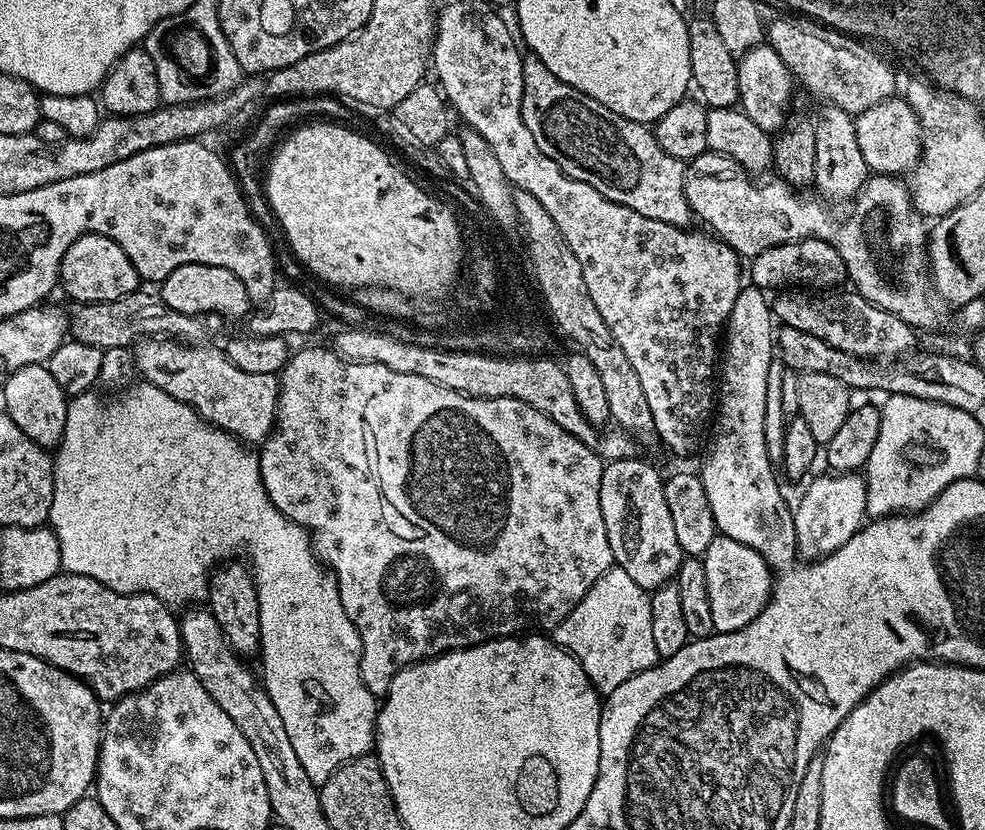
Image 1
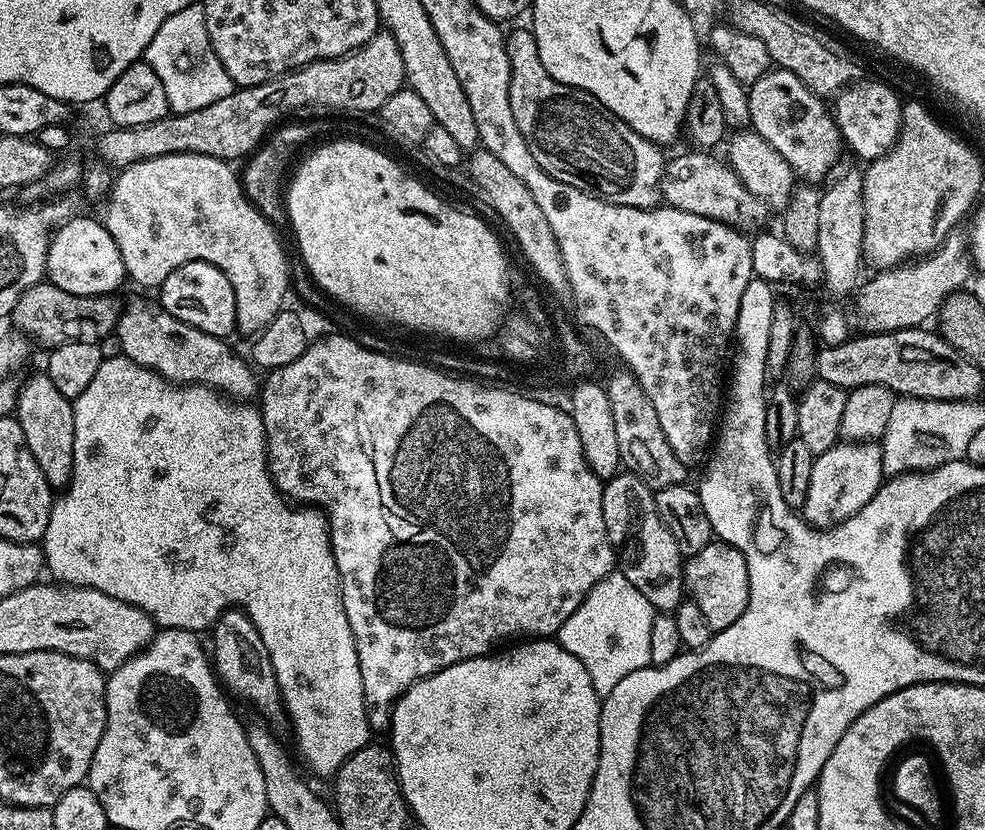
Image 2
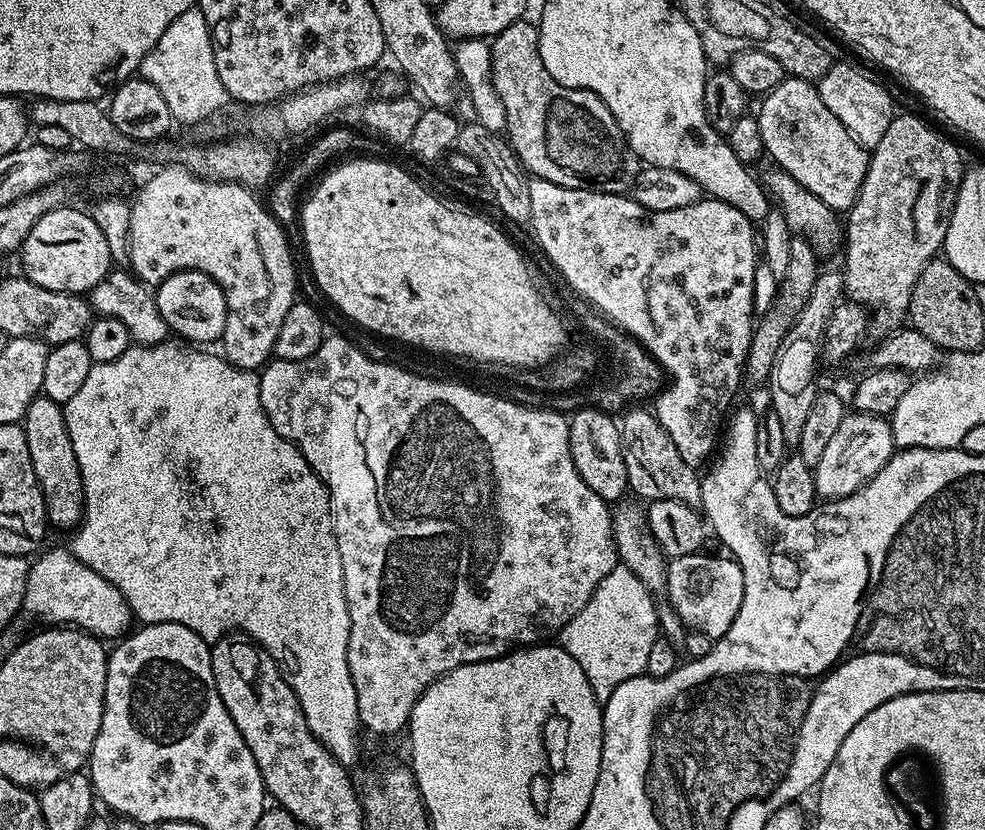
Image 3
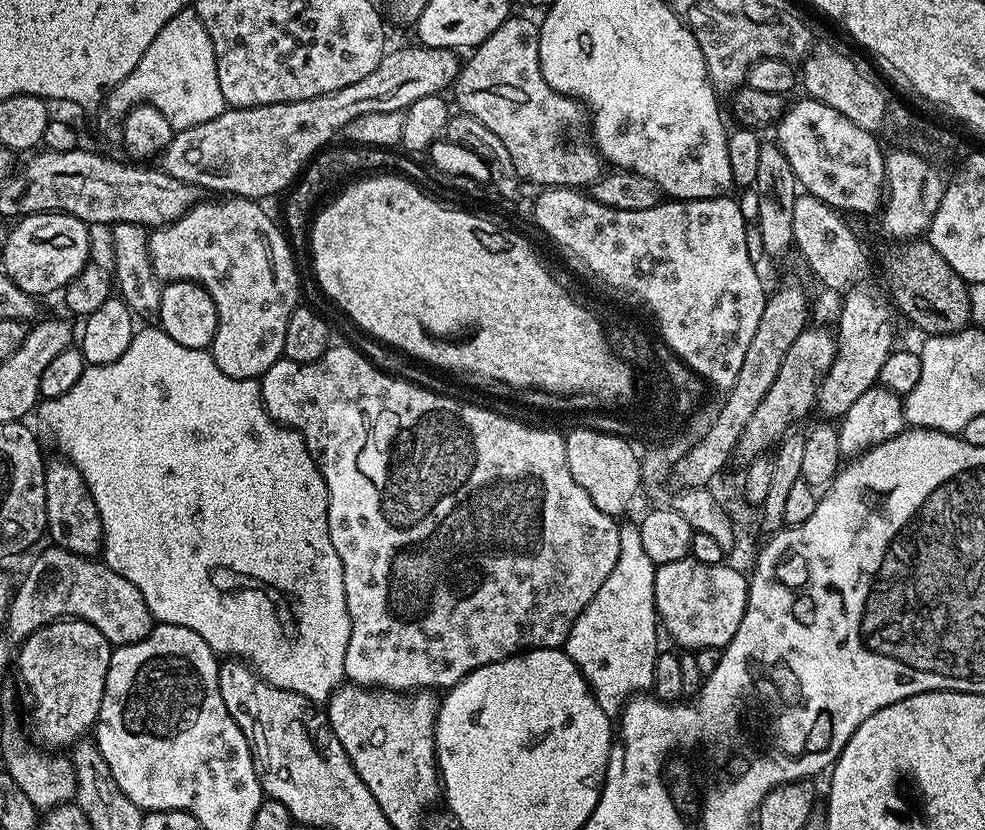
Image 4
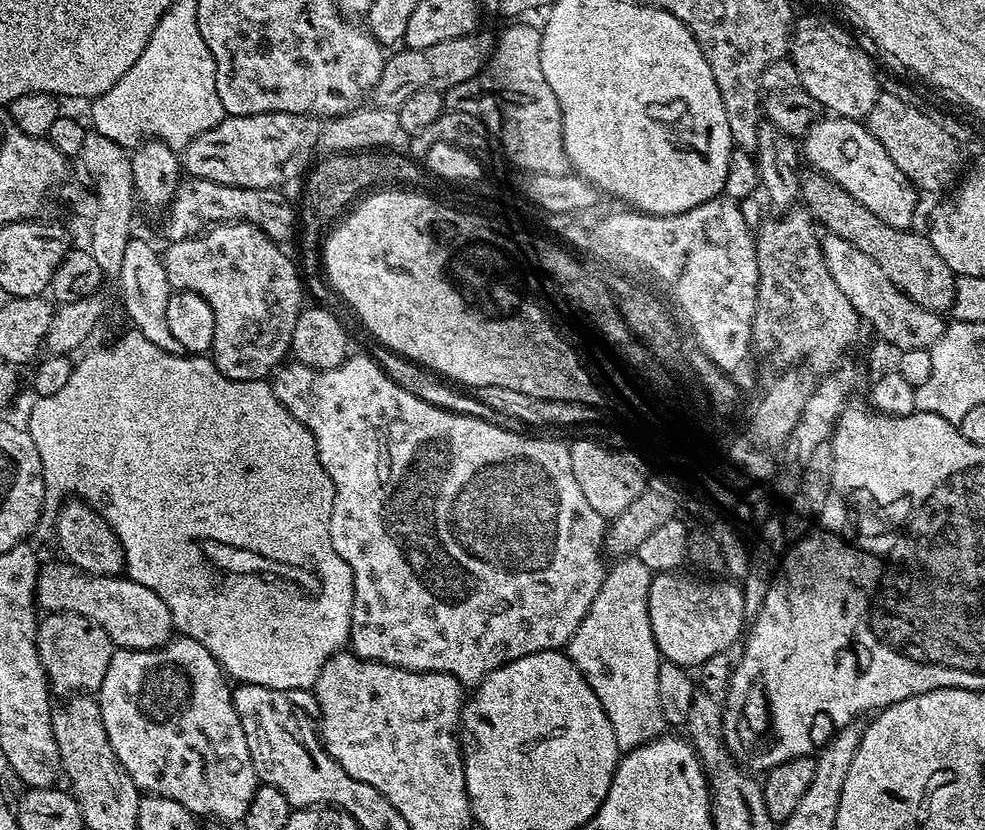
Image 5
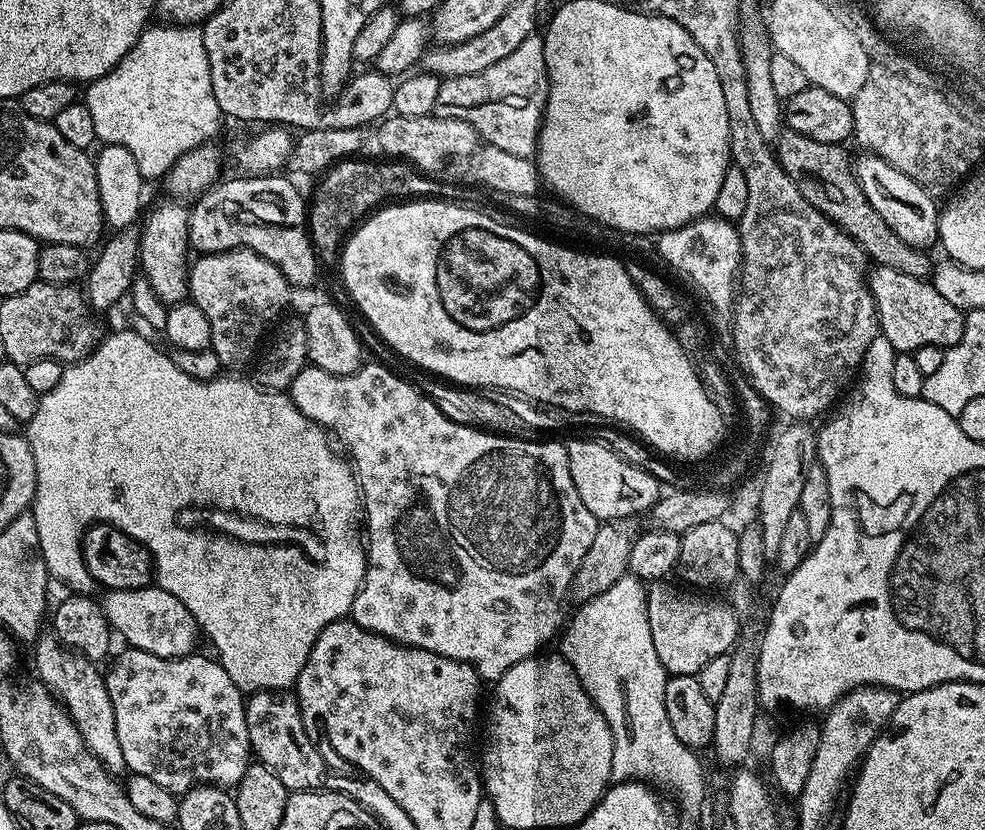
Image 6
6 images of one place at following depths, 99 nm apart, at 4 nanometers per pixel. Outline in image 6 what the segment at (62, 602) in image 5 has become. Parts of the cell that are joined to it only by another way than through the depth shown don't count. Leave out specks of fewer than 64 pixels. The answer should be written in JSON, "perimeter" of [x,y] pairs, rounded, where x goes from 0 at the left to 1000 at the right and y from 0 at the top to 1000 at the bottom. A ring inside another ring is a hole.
{"perimeter":[[[153,704],[150,705],[148,708],[125,708],[125,710],[113,710],[112,712],[109,712],[107,714],[107,719],[105,719],[104,723],[104,731],[106,735],[106,739],[109,742],[109,747],[111,752],[113,753],[115,760],[122,767],[122,765],[128,771],[126,772],[131,780],[142,782],[145,786],[156,788],[157,792],[162,793],[173,793],[176,795],[179,792],[187,792],[194,789],[200,781],[198,781],[201,769],[203,770],[203,760],[200,754],[200,749],[195,740],[189,733],[187,729],[185,729],[185,725],[181,723],[181,720],[178,720],[177,716],[173,716],[172,712],[164,711],[161,705]]]}

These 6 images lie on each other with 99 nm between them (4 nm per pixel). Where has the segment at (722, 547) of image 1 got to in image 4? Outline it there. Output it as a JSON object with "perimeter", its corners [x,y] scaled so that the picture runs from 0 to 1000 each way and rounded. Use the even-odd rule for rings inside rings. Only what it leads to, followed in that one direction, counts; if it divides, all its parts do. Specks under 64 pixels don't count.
{"perimeter":[[[695,672],[688,677],[676,677],[675,680],[669,681],[666,686],[666,695],[664,696],[664,725],[666,727],[666,740],[669,751],[687,771],[691,777],[689,778],[694,783],[710,783],[713,781],[729,781],[735,782],[739,775],[745,769],[745,764],[749,764],[749,754],[753,754],[753,740],[757,740],[757,725],[759,724],[759,701],[760,695],[755,694],[747,684],[742,684],[742,678],[736,677],[733,680],[714,680],[708,675],[702,672]]]}

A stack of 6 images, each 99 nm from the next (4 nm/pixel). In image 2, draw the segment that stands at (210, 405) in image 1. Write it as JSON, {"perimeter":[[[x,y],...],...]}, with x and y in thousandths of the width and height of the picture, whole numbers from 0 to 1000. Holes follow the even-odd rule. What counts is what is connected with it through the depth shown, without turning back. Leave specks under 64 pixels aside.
{"perimeter":[[[134,361],[125,367],[122,386],[118,389],[117,407],[122,411],[122,422],[131,434],[135,434],[140,441],[151,443],[153,448],[173,458],[177,463],[208,463],[210,467],[217,467],[224,475],[230,475],[245,484],[252,484],[261,476],[262,453],[257,440],[251,433],[248,434],[242,425],[236,424],[230,408],[222,405],[214,405],[189,388],[181,388],[161,365],[150,361]]]}

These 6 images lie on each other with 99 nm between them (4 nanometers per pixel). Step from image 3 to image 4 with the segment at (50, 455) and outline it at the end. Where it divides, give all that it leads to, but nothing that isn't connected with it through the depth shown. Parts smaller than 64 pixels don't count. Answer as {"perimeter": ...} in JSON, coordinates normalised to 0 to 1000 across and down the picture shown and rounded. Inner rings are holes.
{"perimeter":[[[50,553],[45,566],[48,645],[53,645],[52,654],[58,660],[66,660],[85,671],[101,671],[106,658],[106,635],[102,628],[99,610],[89,594],[83,571],[74,561],[72,554],[60,553]]]}

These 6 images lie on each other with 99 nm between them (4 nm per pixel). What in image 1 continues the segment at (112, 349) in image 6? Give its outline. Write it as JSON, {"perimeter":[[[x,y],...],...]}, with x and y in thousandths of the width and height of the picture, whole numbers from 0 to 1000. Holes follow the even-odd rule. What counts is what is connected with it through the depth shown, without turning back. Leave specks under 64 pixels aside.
{"perimeter":[[[149,460],[141,461],[130,465],[135,467],[127,466],[125,469],[127,472],[123,477],[116,478],[115,482],[105,482],[104,478],[96,477],[98,475],[96,471],[90,470],[81,477],[72,478],[69,483],[67,518],[55,545],[53,608],[48,625],[53,642],[59,648],[62,686],[71,692],[95,696],[104,701],[104,706],[129,718],[147,713],[172,730],[180,730],[179,728],[195,730],[210,719],[213,690],[220,681],[224,677],[239,676],[241,672],[250,672],[262,711],[264,786],[266,792],[268,790],[267,827],[274,836],[274,846],[278,846],[278,852],[281,853],[286,870],[290,873],[290,886],[303,907],[303,918],[307,918],[315,942],[323,947],[329,945],[335,937],[335,933],[339,933],[347,922],[354,920],[365,911],[373,911],[379,905],[384,857],[383,840],[378,839],[376,831],[372,831],[372,822],[368,822],[365,811],[368,773],[359,749],[355,749],[351,740],[351,730],[347,730],[341,696],[322,675],[313,637],[303,634],[303,629],[289,624],[282,614],[282,610],[274,605],[270,595],[270,586],[266,581],[263,548],[253,536],[243,530],[241,525],[235,525],[229,518],[211,511],[192,487],[181,484],[181,480],[173,480],[169,470],[160,470],[160,465]]]}

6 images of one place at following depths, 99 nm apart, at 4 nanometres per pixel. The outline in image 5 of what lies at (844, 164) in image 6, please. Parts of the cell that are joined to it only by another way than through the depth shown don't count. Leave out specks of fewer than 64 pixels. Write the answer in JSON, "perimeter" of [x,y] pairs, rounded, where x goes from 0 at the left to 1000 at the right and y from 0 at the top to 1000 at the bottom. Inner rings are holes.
{"perimeter":[[[831,205],[823,206],[817,206],[812,213],[811,240],[815,249],[823,255],[829,271],[840,281],[851,282],[851,287],[859,287],[859,292],[863,292],[863,296],[871,296],[875,306],[883,306],[883,311],[895,320],[895,330],[899,330],[899,335],[904,335],[912,349],[932,364],[932,369],[945,376],[961,377],[969,364],[972,331],[964,325],[964,320],[960,320],[956,306],[948,301],[941,283],[937,278],[909,275],[895,267],[891,258],[879,253],[875,243],[859,234],[859,229],[855,229],[855,224],[844,212]]]}

